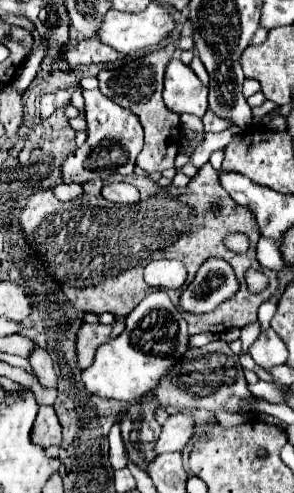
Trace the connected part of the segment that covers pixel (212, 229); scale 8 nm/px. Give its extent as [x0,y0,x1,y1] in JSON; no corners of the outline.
[18,163,276,335]

